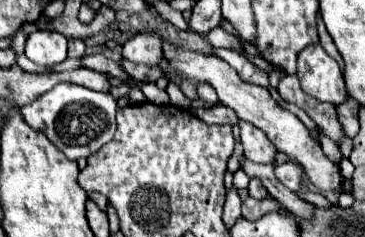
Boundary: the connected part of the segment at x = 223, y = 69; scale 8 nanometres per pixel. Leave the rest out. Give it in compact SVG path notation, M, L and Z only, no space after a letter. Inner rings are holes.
M164 41L164 57L166 57L166 61L170 63L170 67L174 71L178 71L180 75L190 77L194 83L210 83L216 89L218 99L226 107L234 109L240 119L244 119L250 125L262 129L268 135L268 139L276 145L278 151L294 157L302 165L304 175L310 179L310 183L314 187L318 187L320 191L340 191L342 189L344 177L340 173L340 165L332 163L324 155L318 139L314 139L310 135L310 131L306 129L306 125L294 113L290 113L288 109L280 107L274 101L274 97L268 93L266 87L258 87L258 85L242 81L238 77L238 73L224 59L220 59L220 57L208 57L208 55L192 53L192 51L186 51L186 49L178 49L178 47L170 45L168 41Z

